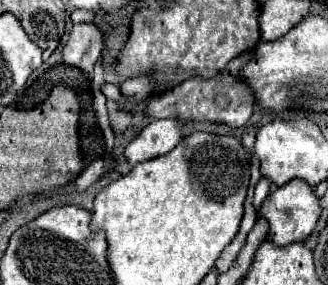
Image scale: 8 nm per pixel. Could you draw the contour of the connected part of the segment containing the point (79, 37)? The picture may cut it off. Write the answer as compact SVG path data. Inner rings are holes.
M93 23L73 25L71 35L63 47L63 61L71 67L83 69L91 77L101 47L103 47L103 33Z

